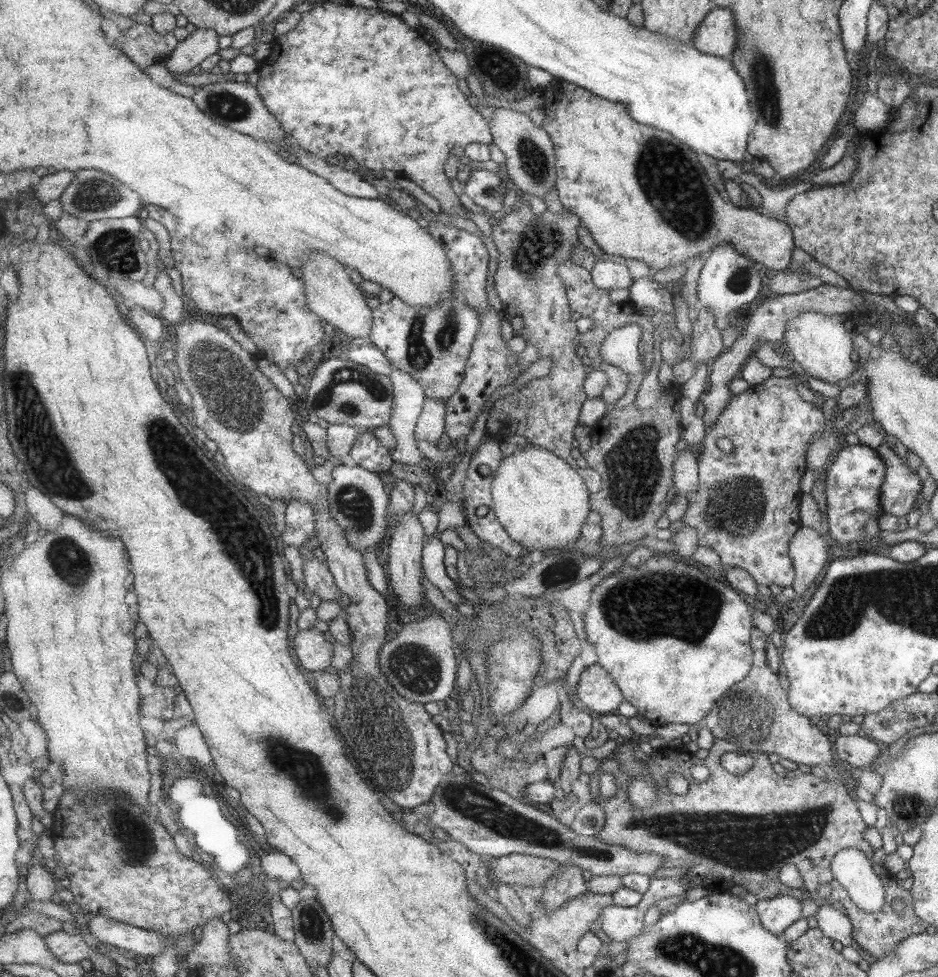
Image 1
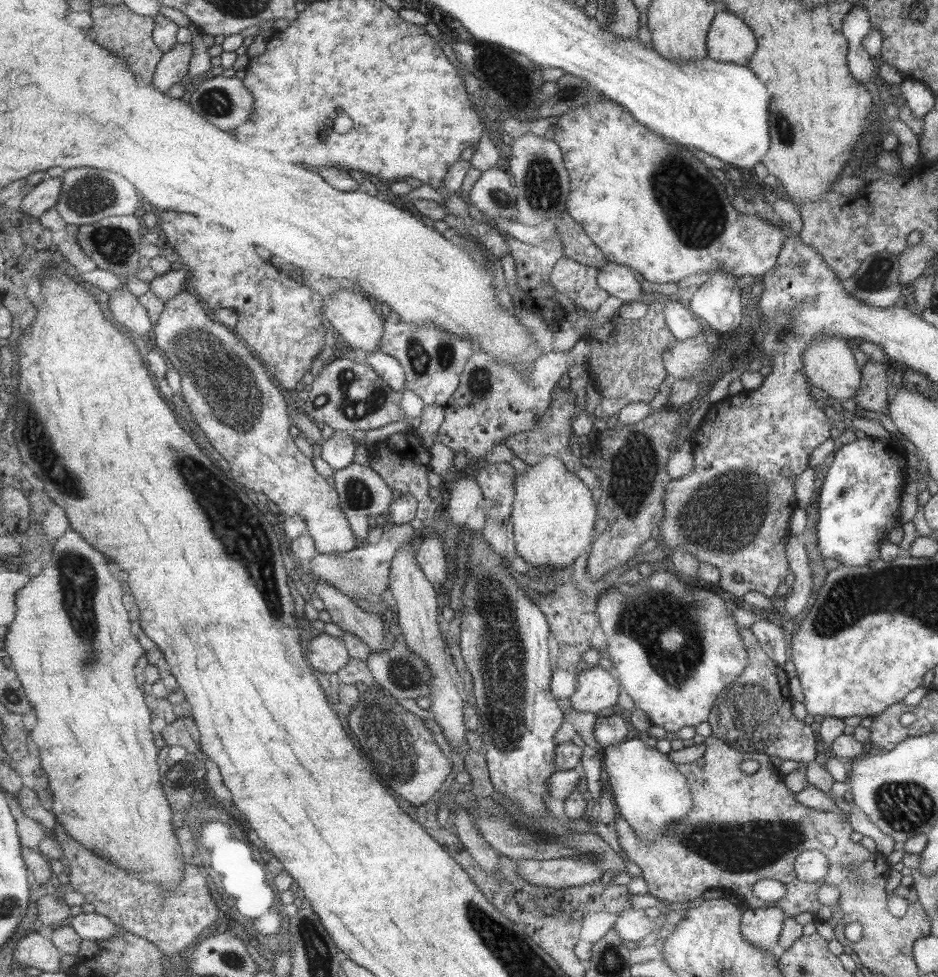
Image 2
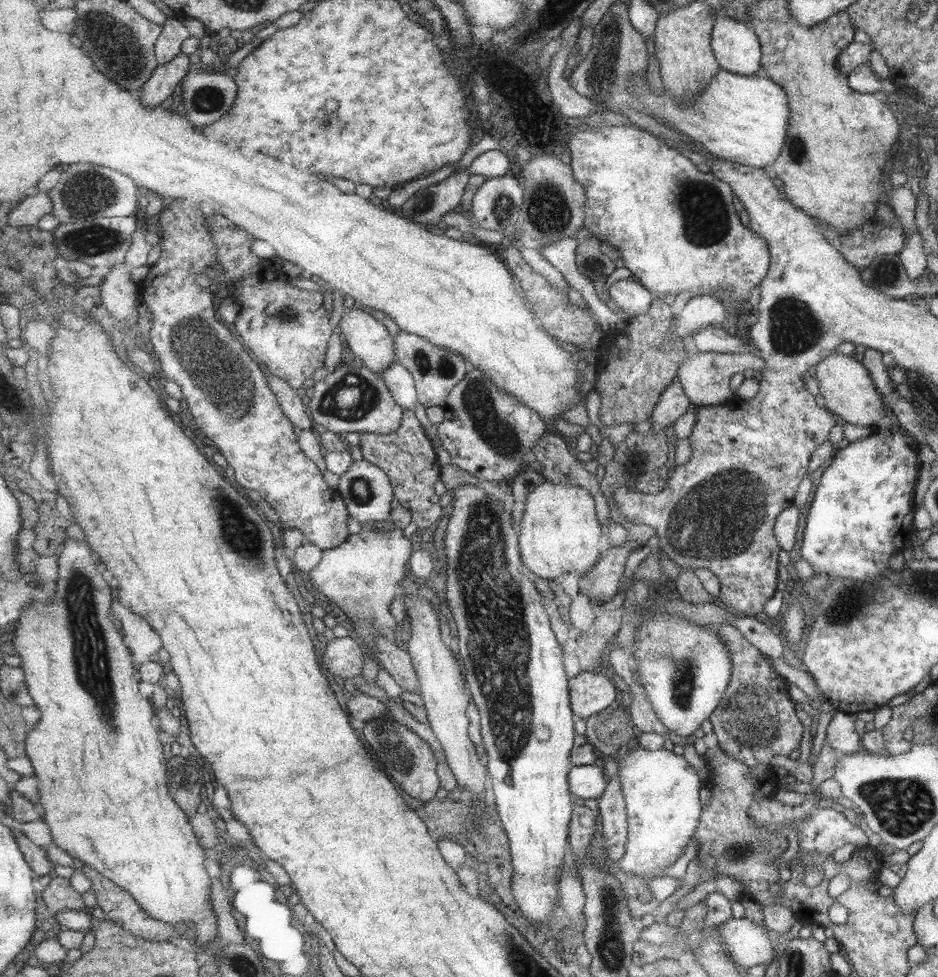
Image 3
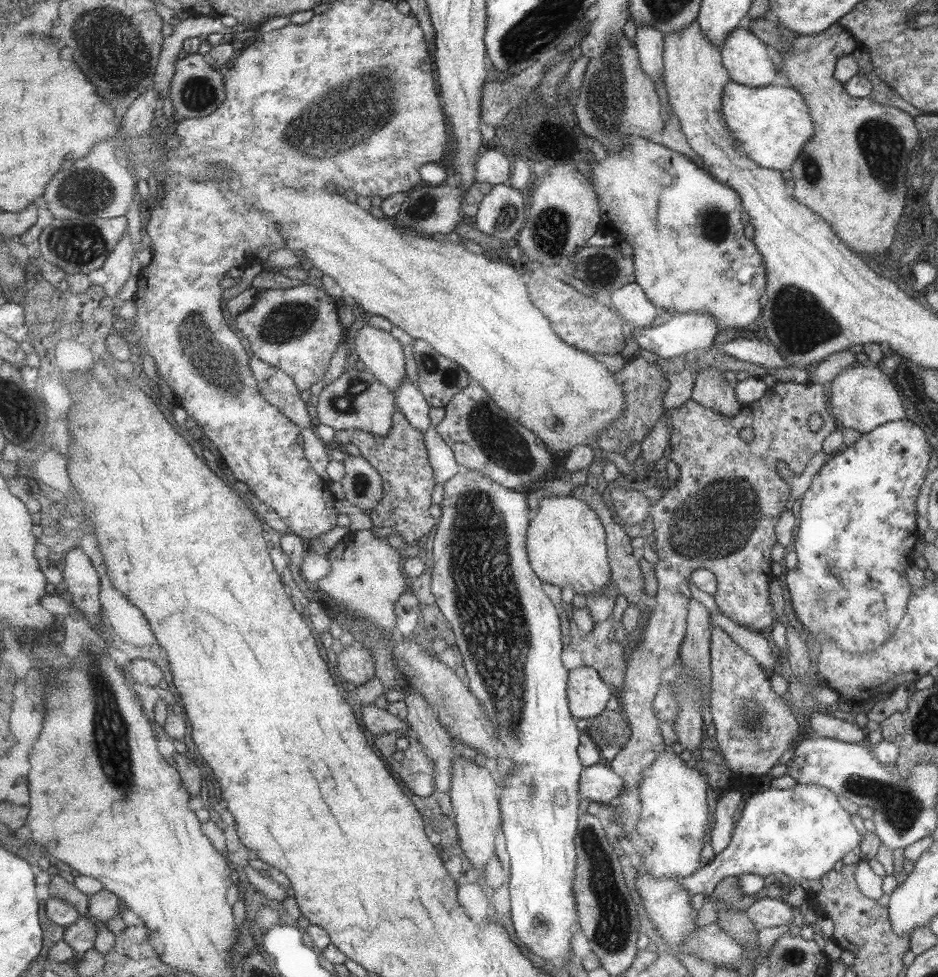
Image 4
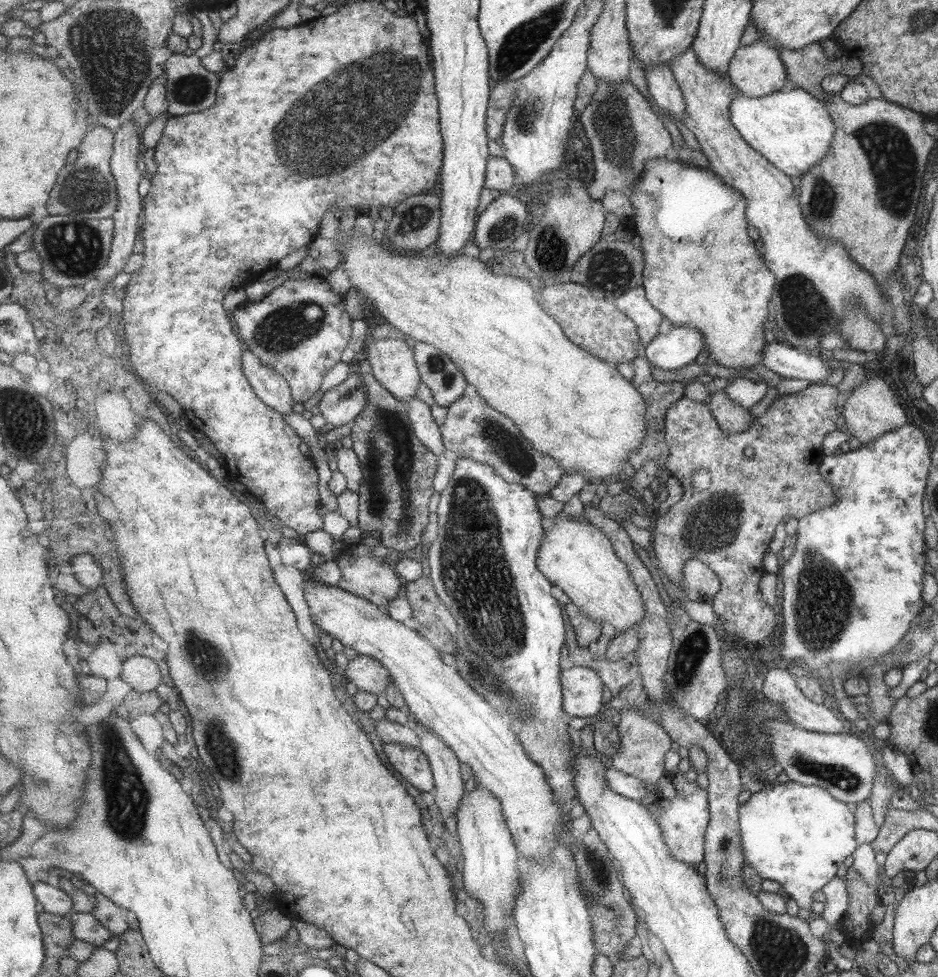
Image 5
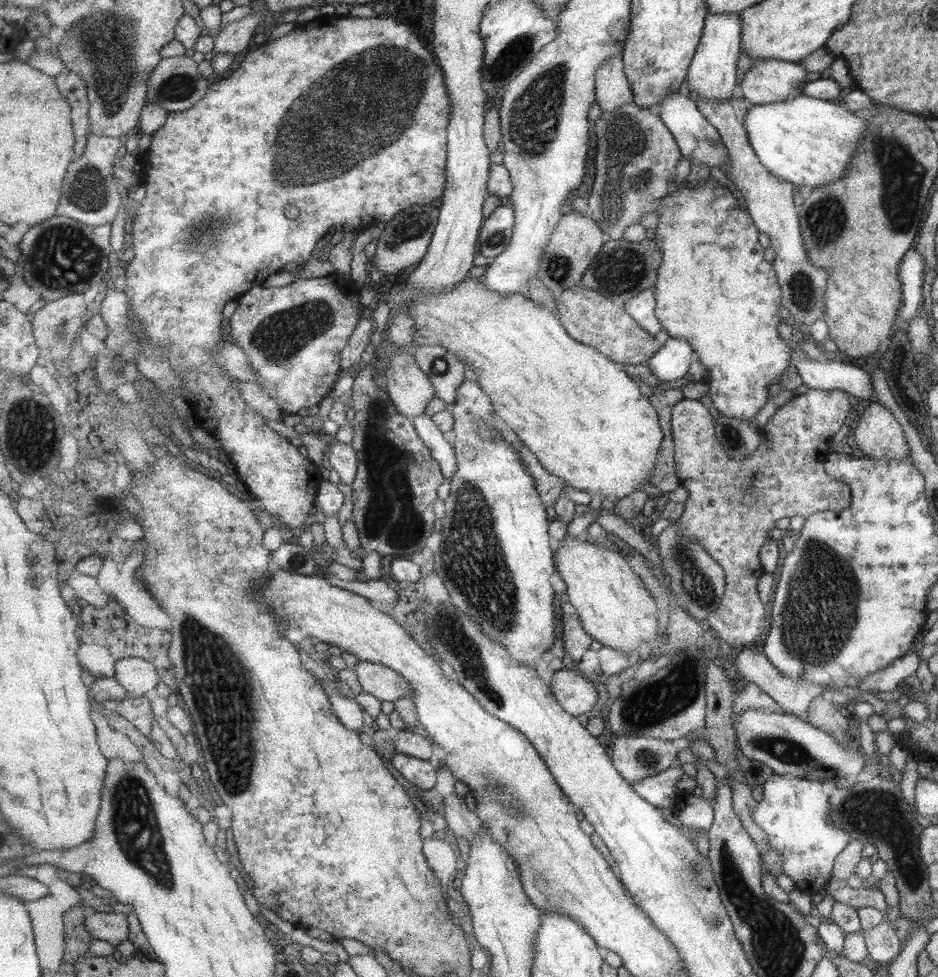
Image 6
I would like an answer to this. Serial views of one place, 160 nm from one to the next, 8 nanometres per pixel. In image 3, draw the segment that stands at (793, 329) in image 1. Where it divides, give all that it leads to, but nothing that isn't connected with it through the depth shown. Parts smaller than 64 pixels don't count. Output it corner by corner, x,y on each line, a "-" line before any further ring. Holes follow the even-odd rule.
833,350
829,356
815,366
814,380
818,384
818,396
822,403
837,419
846,423
874,428
884,420
884,401
875,390
874,382
869,377
866,367
851,360
851,356
843,356

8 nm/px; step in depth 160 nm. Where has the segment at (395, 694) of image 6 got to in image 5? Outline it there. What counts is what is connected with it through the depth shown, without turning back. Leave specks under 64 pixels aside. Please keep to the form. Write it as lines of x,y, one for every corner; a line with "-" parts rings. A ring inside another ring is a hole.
361,655
349,661
343,672
360,690
376,695
385,694
393,679
390,670
382,662

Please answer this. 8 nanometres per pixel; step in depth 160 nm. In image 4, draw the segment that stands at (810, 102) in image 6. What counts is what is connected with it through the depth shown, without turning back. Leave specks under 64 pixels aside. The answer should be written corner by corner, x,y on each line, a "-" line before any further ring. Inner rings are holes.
730,80
722,92
721,110
735,138
736,149
760,167
778,171
790,169
802,146
814,137
814,123
806,101
791,87
743,86

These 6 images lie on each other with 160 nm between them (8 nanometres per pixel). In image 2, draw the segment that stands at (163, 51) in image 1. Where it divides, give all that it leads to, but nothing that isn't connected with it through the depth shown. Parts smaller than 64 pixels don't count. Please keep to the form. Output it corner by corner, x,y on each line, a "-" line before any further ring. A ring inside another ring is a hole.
101,3
99,6
91,6
89,11
93,17
92,28
89,29
96,34
94,41
122,58
142,82
152,82
158,64
164,57
164,52
154,41
156,17
137,14
123,3
115,6

